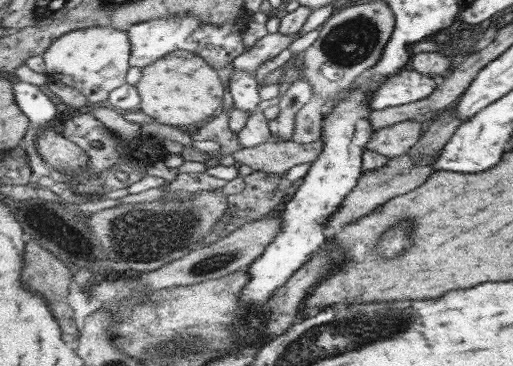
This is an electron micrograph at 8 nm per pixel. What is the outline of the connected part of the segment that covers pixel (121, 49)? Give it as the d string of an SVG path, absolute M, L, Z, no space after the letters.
M87 27L73 31L57 39L43 55L46 63L45 75L52 82L61 82L78 89L88 97L89 103L110 100L110 93L127 83L127 71L129 71L130 57L133 55L129 31L121 31L115 27Z

